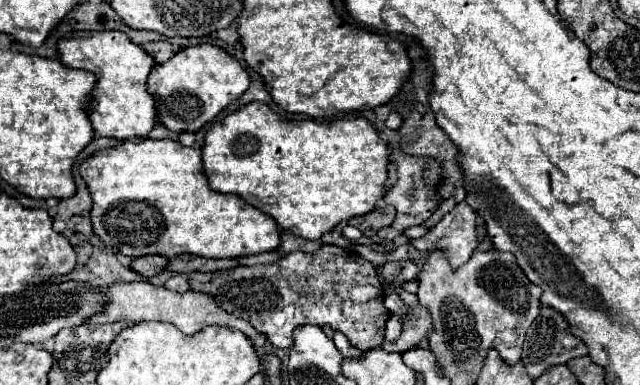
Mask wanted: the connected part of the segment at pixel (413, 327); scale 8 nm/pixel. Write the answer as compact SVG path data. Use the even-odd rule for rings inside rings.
M418 304L416 308L408 308L408 316L404 318L402 334L394 342L384 340L382 350L402 354L402 352L414 348L422 338L426 338L428 332L430 332L430 314L426 312L426 308L422 308Z

